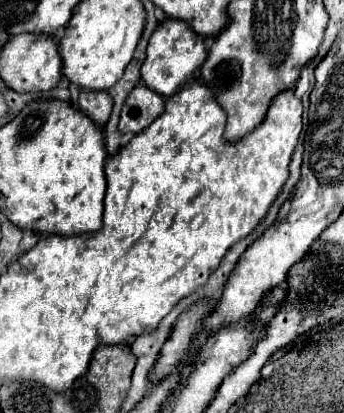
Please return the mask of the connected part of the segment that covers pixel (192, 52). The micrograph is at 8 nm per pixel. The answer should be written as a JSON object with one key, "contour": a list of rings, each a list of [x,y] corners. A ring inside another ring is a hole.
{"contour":[[[165,19],[163,23],[159,23],[149,39],[147,57],[141,65],[141,81],[161,97],[171,97],[181,85],[185,85],[193,77],[193,73],[203,65],[205,57],[207,51],[201,35],[193,33],[183,21]]]}

